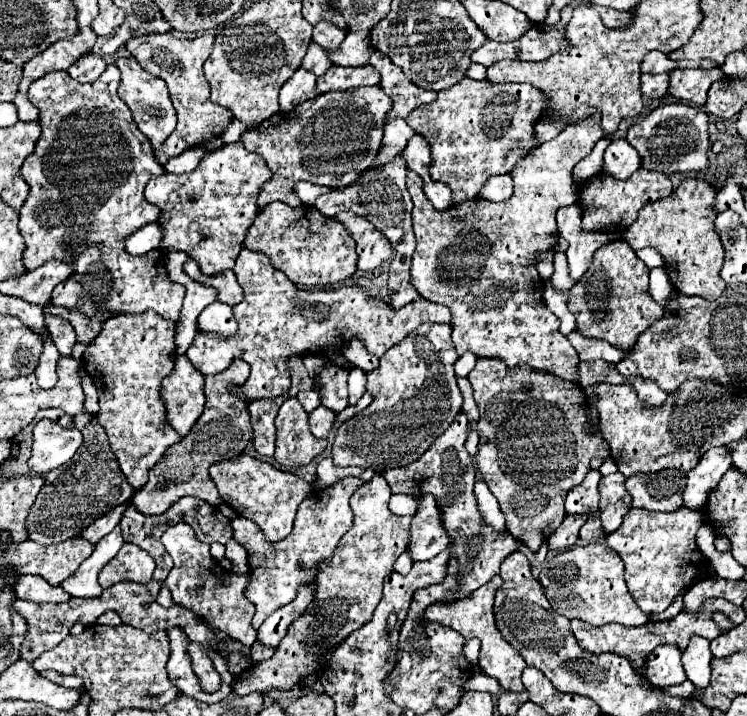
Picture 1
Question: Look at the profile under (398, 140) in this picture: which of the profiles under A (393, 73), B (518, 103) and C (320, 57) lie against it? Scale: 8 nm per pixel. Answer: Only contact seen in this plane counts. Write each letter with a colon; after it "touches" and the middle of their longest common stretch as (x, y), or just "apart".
A: touches (394, 117)
B: touches (408, 125)
C: apart

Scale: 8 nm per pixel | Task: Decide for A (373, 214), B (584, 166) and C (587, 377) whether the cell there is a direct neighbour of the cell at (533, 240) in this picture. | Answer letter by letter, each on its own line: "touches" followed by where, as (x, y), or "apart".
A: touches (413, 233)
B: touches (580, 160)
C: touches (577, 373)

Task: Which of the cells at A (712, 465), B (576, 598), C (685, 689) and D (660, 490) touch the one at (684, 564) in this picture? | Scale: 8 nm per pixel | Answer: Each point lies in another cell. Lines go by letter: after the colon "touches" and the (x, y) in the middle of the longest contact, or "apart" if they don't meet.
A: touches (691, 508)
B: touches (624, 578)
C: apart
D: touches (657, 511)

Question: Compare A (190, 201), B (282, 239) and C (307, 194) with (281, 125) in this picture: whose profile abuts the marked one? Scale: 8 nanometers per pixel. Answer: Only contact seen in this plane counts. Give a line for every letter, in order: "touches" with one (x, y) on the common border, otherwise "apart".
A: touches (268, 168)
B: touches (281, 203)
C: touches (309, 183)

